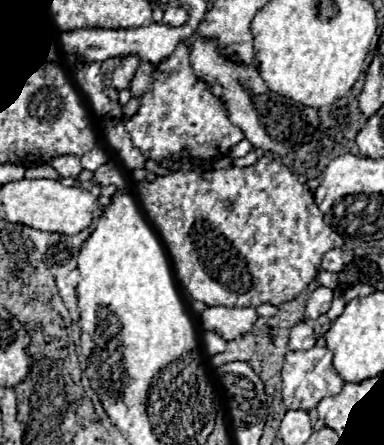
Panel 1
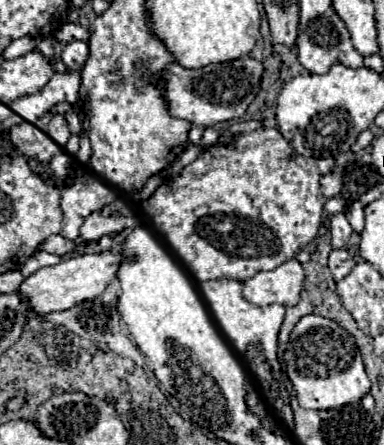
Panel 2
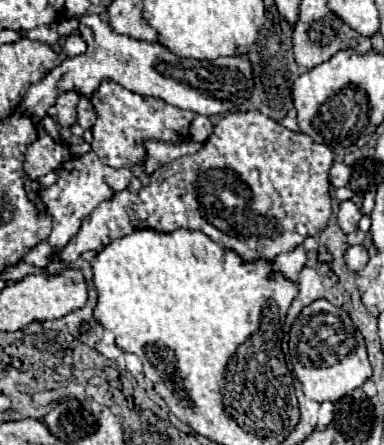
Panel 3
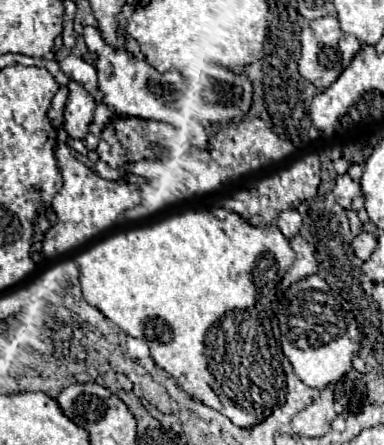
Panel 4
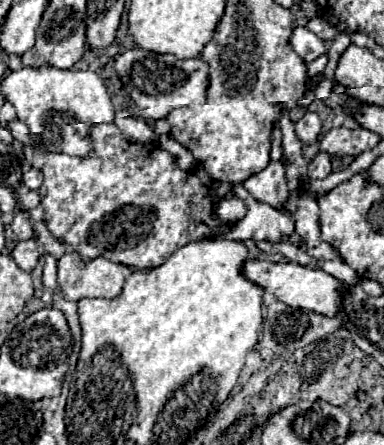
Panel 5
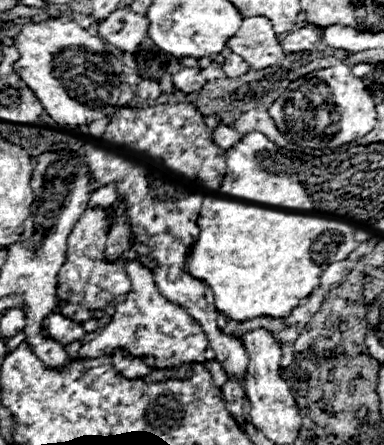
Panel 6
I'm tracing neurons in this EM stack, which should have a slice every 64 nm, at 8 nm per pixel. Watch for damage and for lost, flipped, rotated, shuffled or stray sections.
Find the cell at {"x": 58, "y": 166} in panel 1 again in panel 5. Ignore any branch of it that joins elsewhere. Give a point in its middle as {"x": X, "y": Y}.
{"x": 323, "y": 252}

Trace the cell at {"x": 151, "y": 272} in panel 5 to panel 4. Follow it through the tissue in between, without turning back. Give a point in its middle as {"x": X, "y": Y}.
{"x": 200, "y": 288}

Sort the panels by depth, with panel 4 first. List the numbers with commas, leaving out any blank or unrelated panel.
4, 6, 3, 1, 2, 5

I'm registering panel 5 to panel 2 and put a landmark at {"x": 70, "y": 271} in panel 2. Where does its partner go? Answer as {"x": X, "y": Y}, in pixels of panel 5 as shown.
{"x": 313, "y": 280}

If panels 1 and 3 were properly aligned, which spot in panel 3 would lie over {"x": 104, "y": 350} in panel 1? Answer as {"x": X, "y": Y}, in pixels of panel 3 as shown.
{"x": 173, "y": 387}

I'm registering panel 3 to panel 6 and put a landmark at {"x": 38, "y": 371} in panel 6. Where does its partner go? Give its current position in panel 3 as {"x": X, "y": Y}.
{"x": 30, "y": 76}

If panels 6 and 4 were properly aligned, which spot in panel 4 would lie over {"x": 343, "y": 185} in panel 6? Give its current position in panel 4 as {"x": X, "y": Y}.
{"x": 249, "y": 354}

